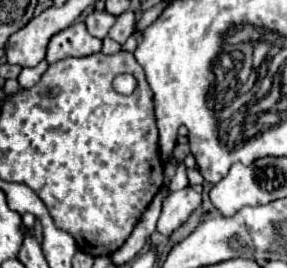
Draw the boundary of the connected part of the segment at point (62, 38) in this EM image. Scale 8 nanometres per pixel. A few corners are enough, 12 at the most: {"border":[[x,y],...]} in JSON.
{"border":[[82,22],[50,38],[46,60],[96,54],[102,40]]}

